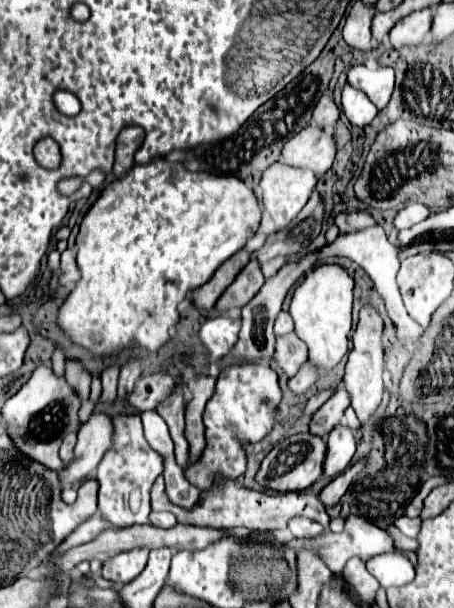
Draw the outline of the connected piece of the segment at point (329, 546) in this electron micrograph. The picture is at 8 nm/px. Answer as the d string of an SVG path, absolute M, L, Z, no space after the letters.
M352 515L352 517L346 519L346 527L344 527L342 533L324 533L324 535L314 537L314 539L294 539L294 541L290 541L290 545L296 547L296 549L302 547L302 545L312 545L318 551L318 555L326 561L326 565L330 567L330 571L334 575L342 573L344 571L344 563L348 559L352 559L352 557L360 557L366 563L374 555L392 553L396 549L394 547L394 539L386 531L382 531L380 527L376 527L374 523L370 523L368 519L362 519L362 517L356 517L356 515Z

